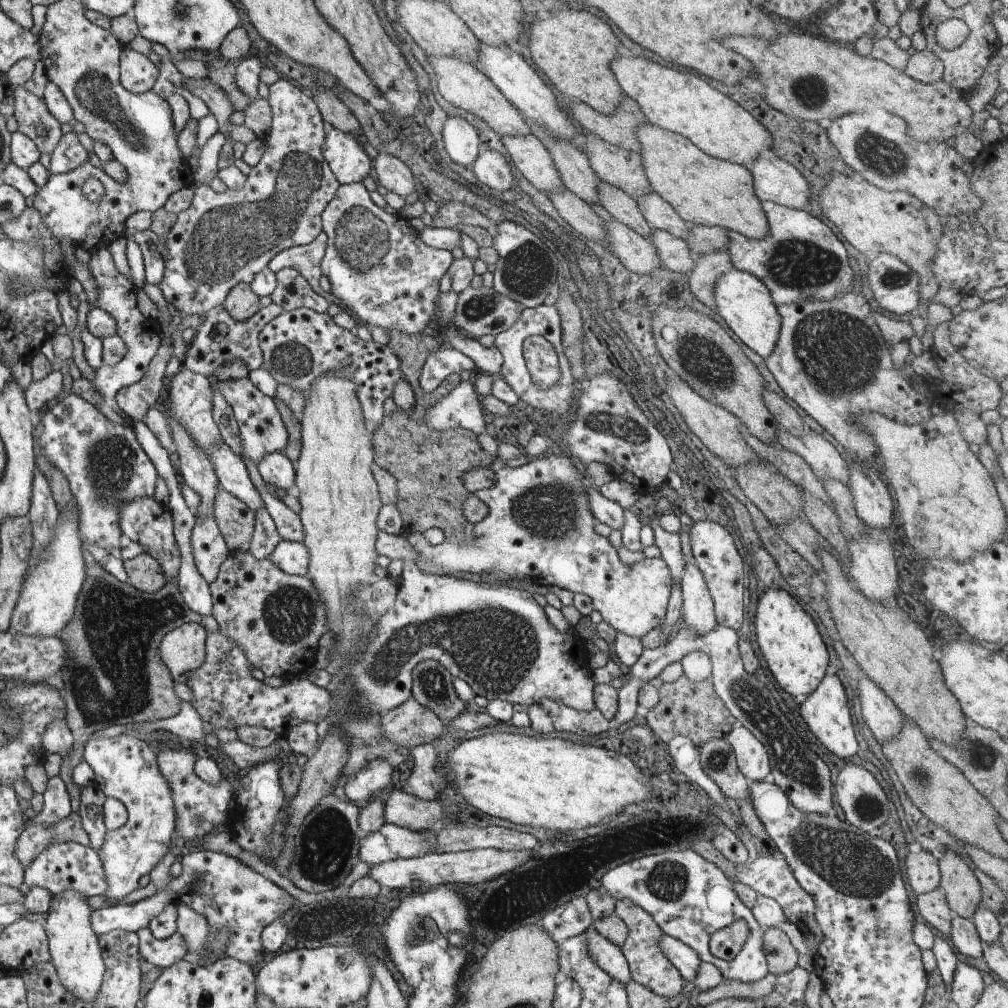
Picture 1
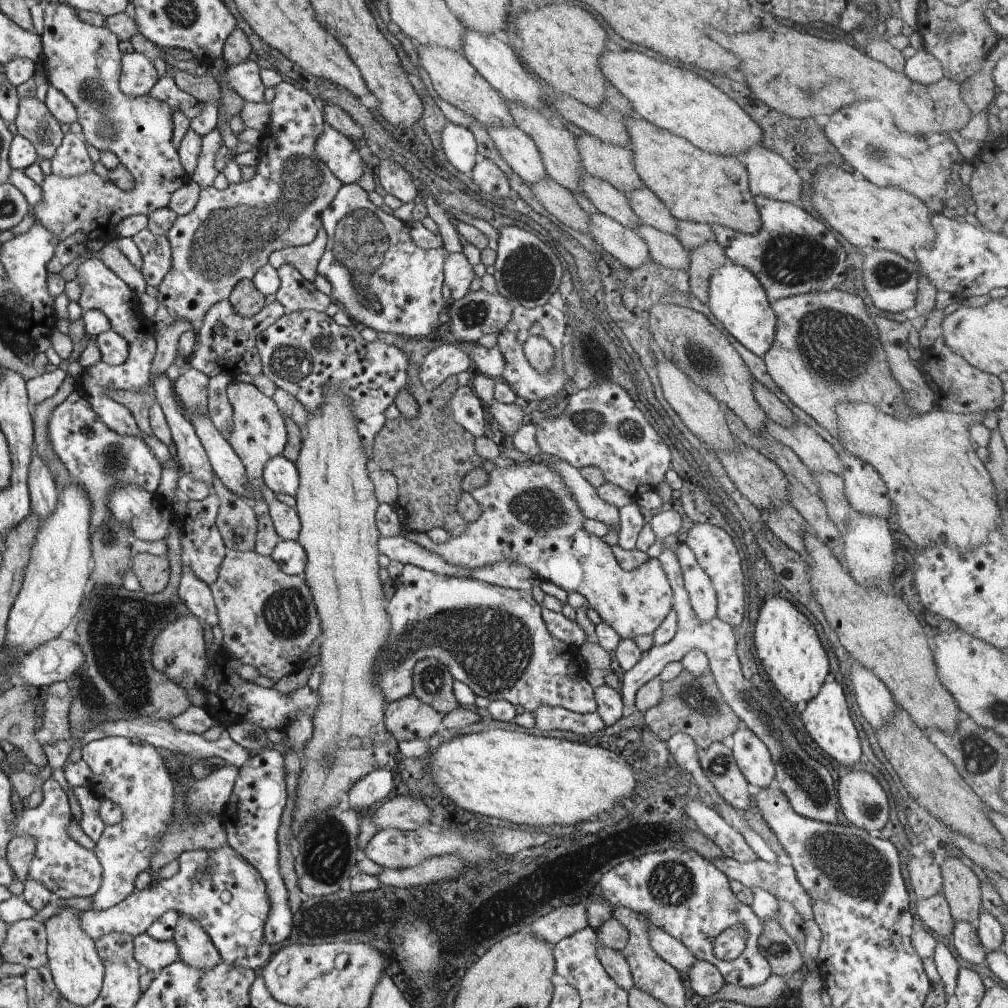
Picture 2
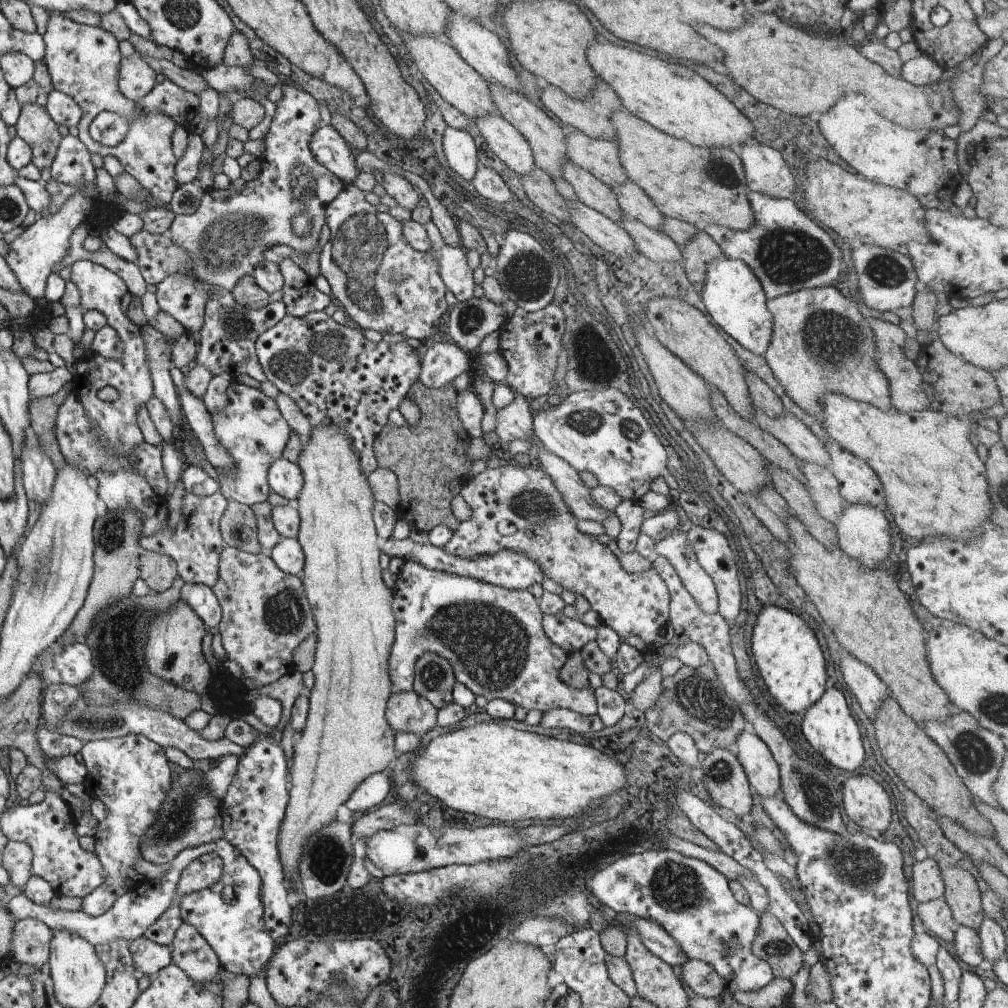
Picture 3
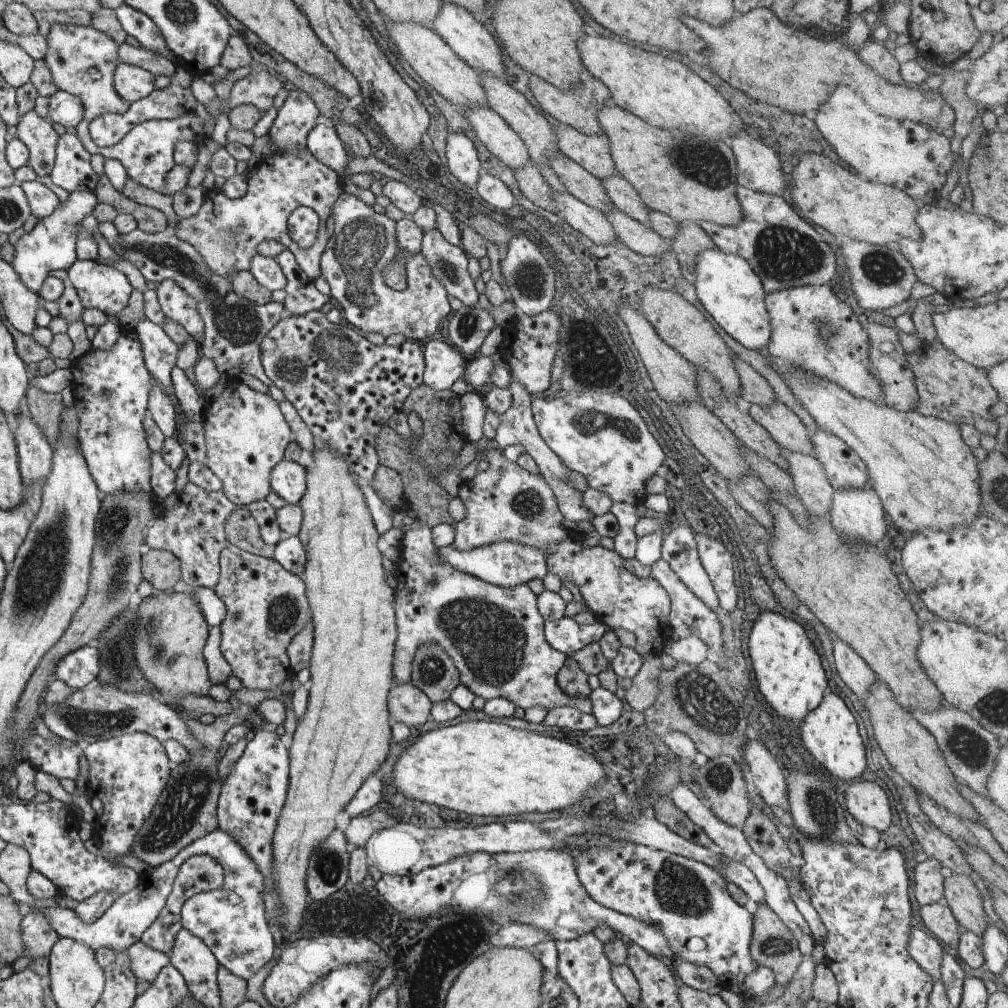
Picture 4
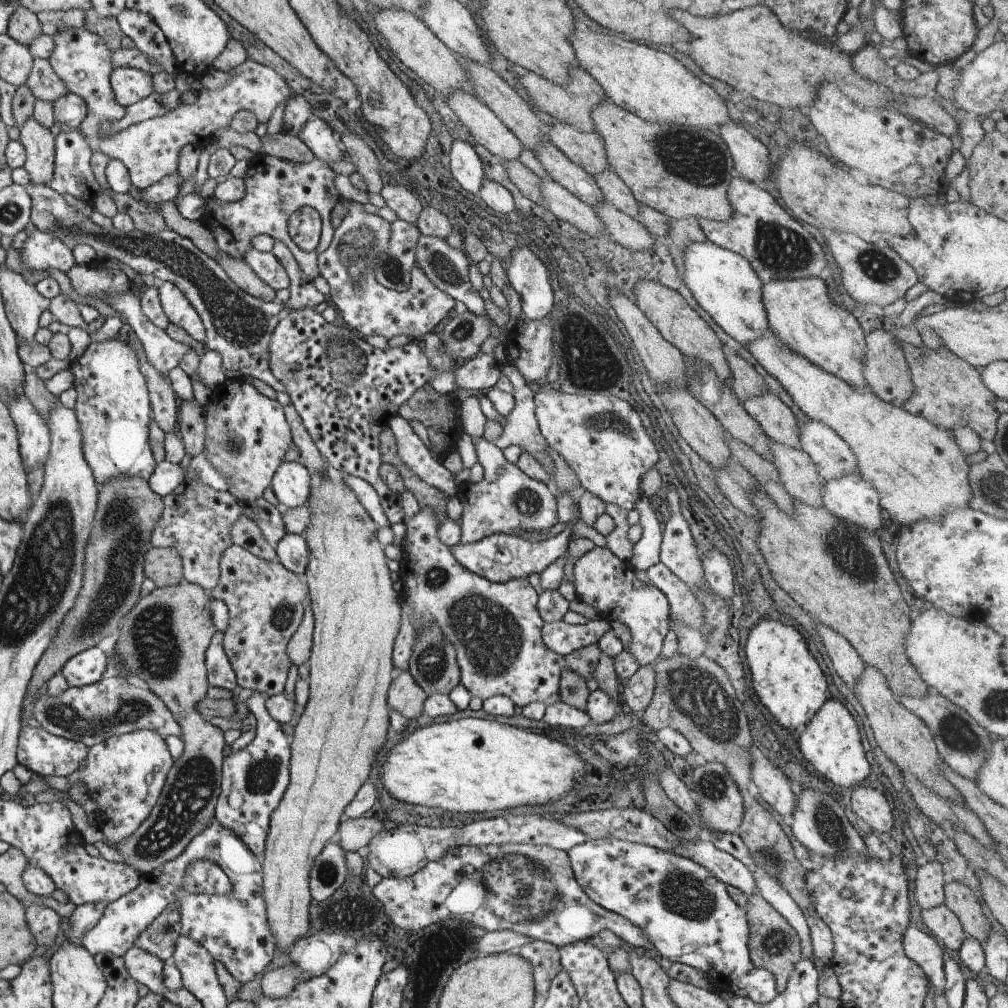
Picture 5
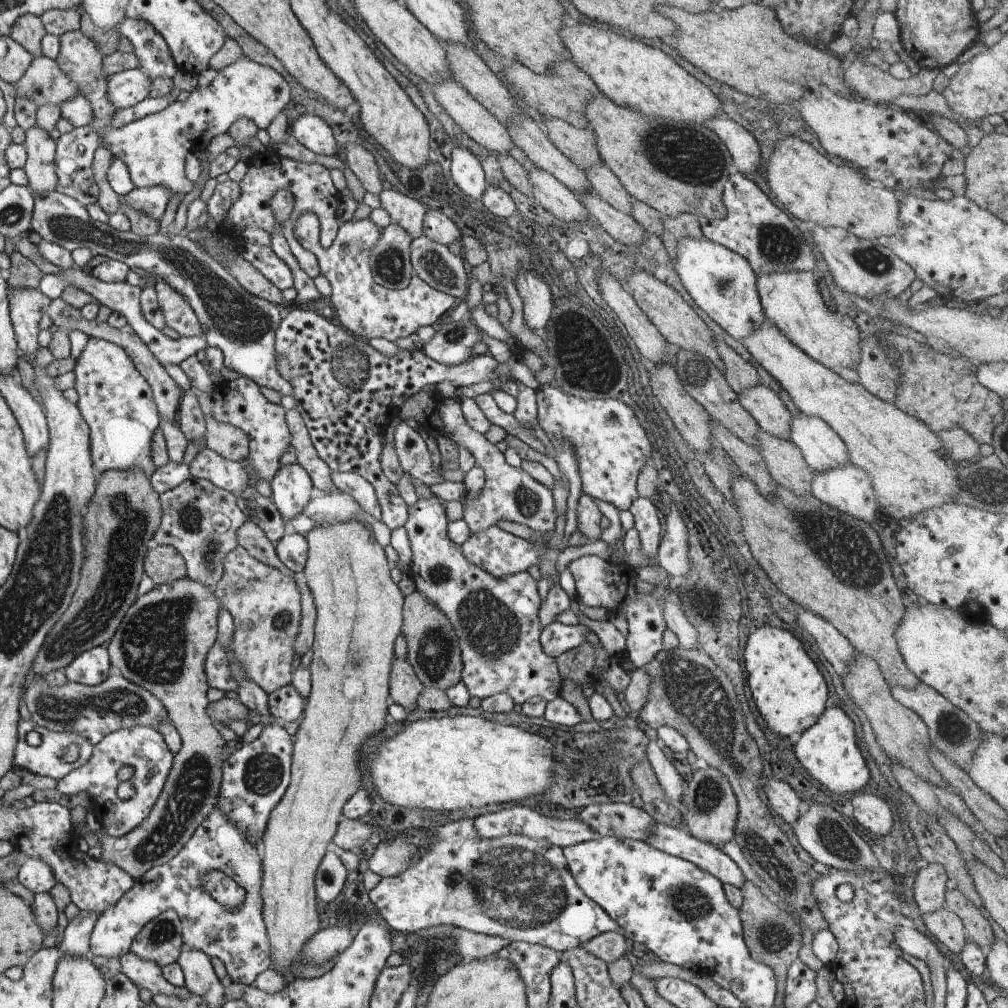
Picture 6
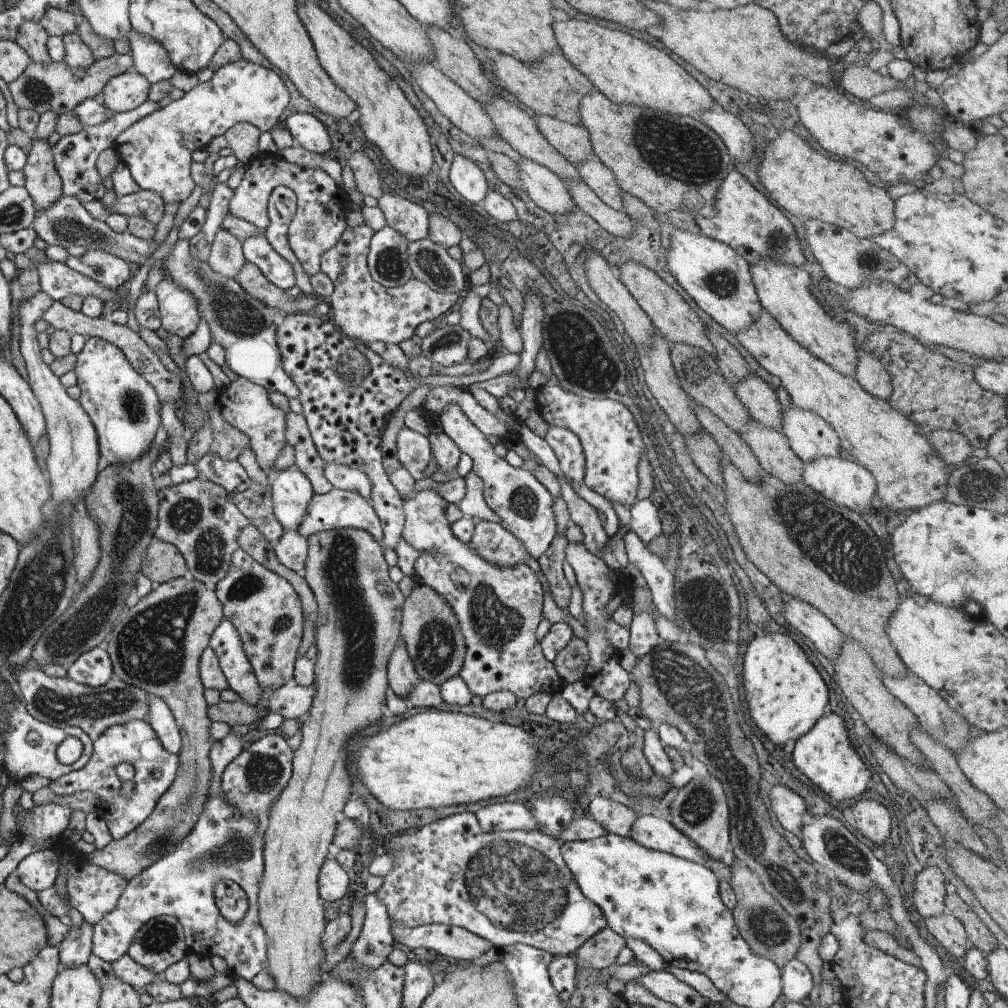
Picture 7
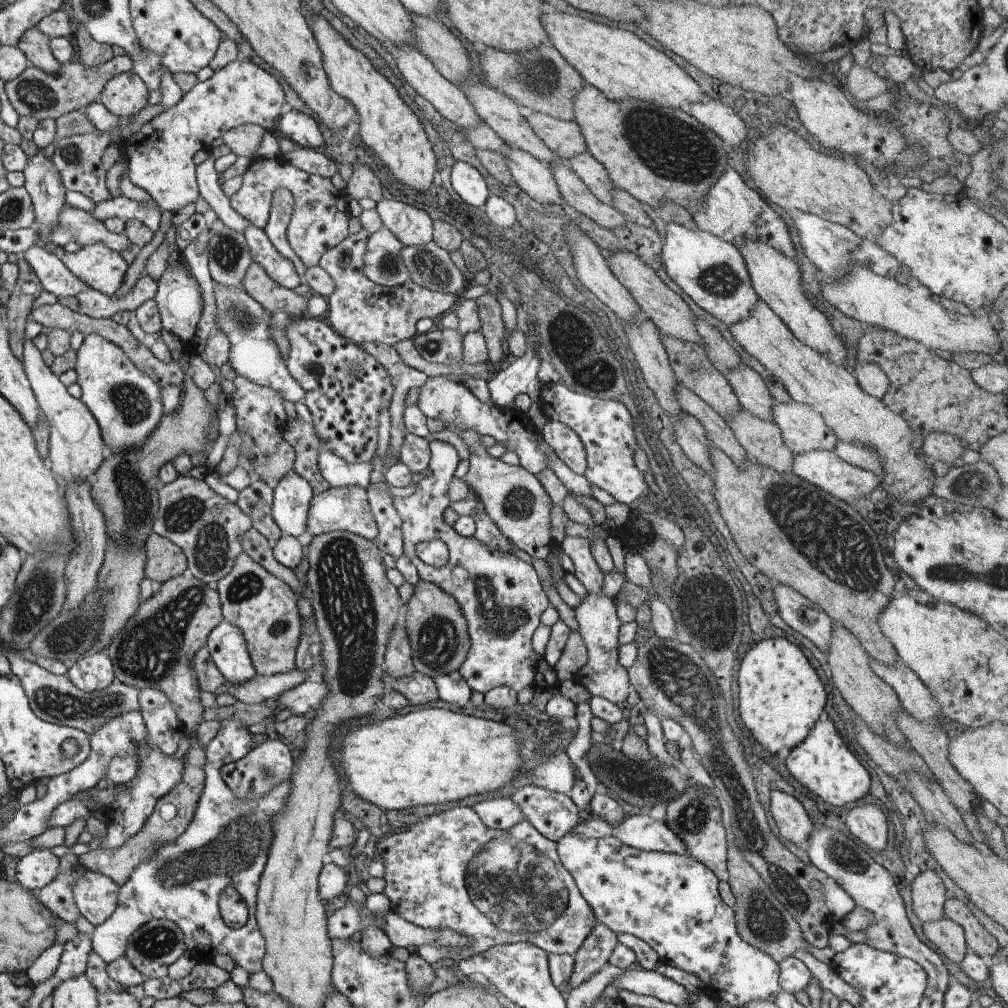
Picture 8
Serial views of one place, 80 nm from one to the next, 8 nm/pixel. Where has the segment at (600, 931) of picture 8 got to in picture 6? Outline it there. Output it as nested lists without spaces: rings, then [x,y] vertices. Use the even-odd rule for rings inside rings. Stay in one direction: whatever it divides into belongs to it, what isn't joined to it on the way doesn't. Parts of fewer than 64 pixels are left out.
[[[604,932],[592,938],[583,945],[586,952],[590,952],[596,960],[602,960],[604,964],[610,964],[629,952],[630,943],[620,932]]]

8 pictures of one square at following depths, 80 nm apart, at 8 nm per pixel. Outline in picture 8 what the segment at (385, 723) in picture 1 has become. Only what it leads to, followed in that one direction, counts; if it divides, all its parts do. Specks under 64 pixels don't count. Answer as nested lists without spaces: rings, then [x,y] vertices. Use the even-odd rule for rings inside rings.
[[[400,622],[394,626],[390,632],[390,639],[386,644],[386,654],[384,654],[385,668],[390,672],[392,678],[406,678],[414,674],[414,664],[412,664],[412,648],[406,632],[406,624]]]

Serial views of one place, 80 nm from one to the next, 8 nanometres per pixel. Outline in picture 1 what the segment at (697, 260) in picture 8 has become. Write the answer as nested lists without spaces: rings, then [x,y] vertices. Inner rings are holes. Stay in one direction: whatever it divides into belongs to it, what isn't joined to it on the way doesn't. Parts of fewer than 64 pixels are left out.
[[[734,268],[716,280],[714,292],[715,312],[748,348],[762,358],[768,358],[776,347],[782,323],[780,314],[772,302],[770,290],[756,276]]]

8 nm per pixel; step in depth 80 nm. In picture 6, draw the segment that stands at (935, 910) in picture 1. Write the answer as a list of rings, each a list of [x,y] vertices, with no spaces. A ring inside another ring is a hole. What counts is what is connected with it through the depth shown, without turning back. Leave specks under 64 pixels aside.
[[[947,907],[930,914],[923,914],[924,924],[930,934],[954,954],[961,954],[967,944],[962,920]]]

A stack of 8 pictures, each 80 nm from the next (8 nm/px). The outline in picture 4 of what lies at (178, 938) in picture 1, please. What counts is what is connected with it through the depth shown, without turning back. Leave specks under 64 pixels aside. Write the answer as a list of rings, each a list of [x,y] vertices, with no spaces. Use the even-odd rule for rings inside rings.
[[[144,941],[134,943],[132,947],[127,948],[127,951],[131,968],[138,975],[139,980],[144,978],[151,983],[170,964],[169,955],[144,944]]]

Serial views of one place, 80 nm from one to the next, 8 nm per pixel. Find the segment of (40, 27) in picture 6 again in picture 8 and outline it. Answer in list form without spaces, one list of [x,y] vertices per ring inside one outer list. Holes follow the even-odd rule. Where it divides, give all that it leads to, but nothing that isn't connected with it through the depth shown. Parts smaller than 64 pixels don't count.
[[[33,27],[25,34],[17,48],[26,56],[30,66],[36,66],[49,74],[58,74],[61,64],[52,55],[49,40],[45,33]]]

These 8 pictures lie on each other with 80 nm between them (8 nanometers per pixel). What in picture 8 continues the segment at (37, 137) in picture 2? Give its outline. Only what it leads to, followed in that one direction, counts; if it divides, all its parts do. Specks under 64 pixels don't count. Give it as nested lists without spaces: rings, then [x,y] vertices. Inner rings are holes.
[[[40,151],[29,158],[24,168],[24,187],[36,206],[35,227],[38,236],[40,240],[50,242],[50,234],[58,224],[58,216],[65,204],[67,190],[51,158],[46,158]]]

